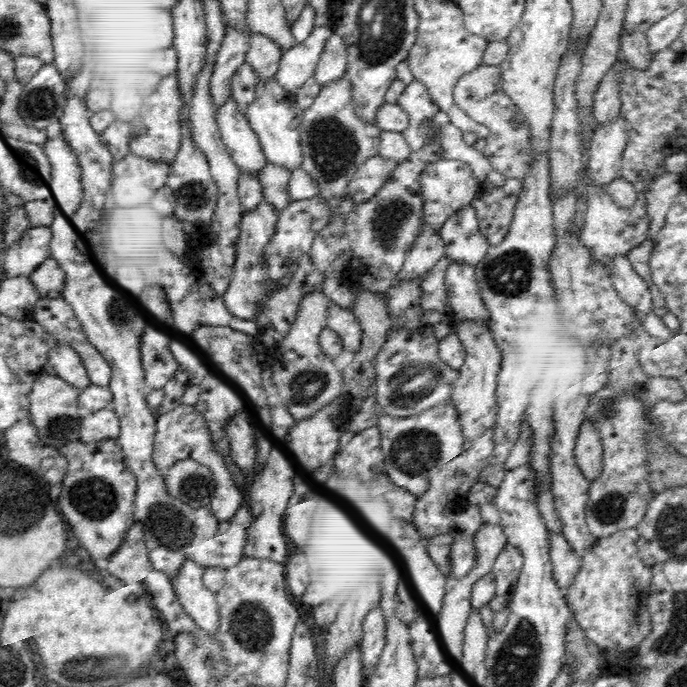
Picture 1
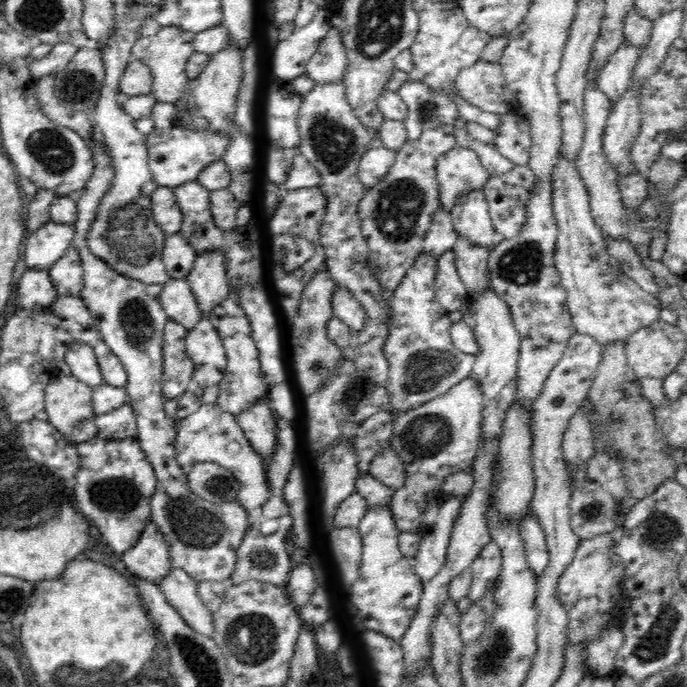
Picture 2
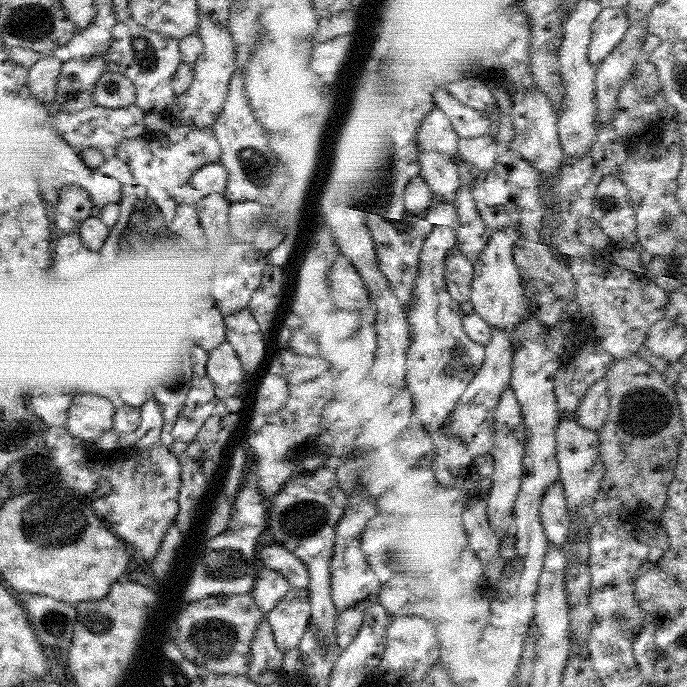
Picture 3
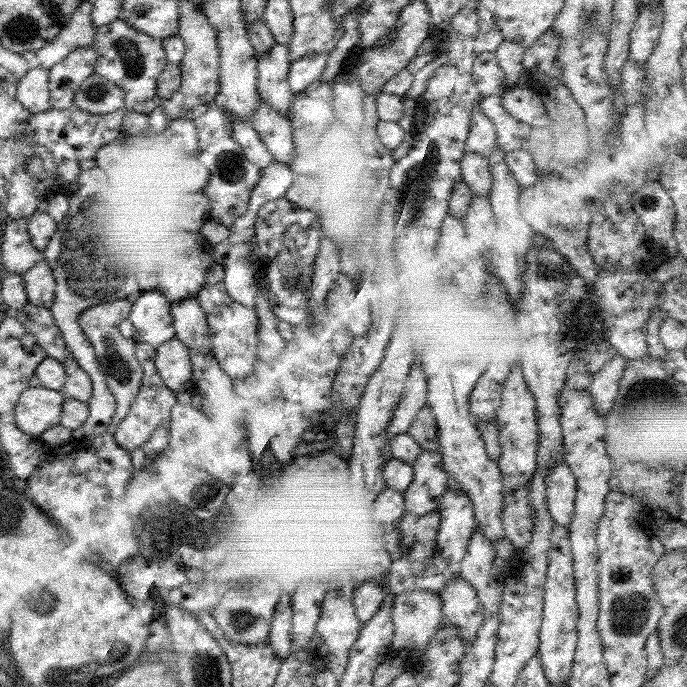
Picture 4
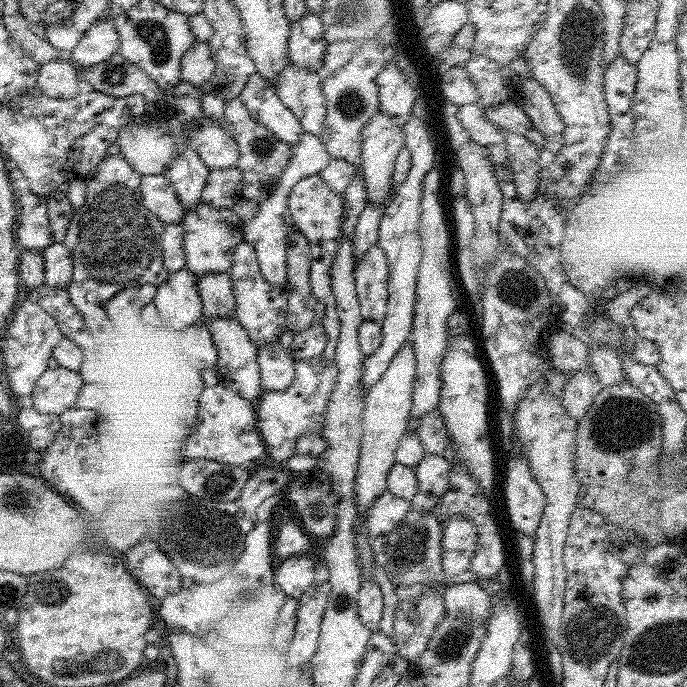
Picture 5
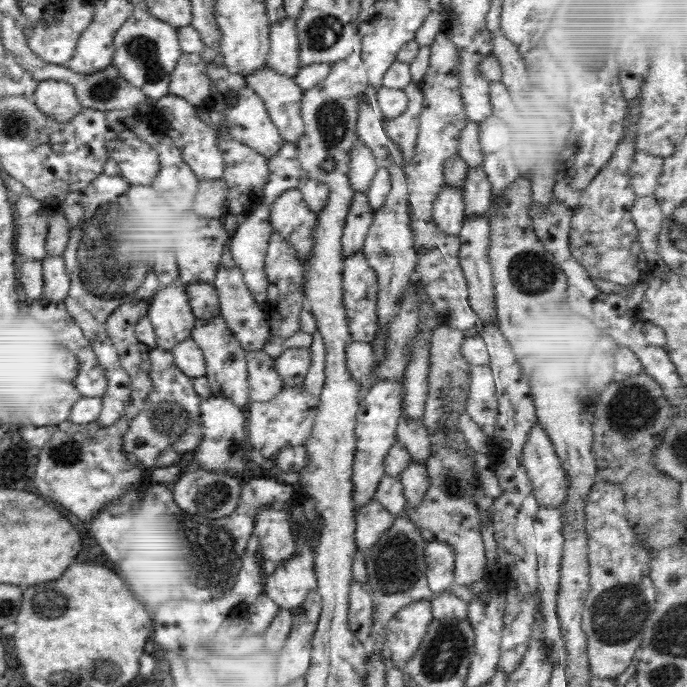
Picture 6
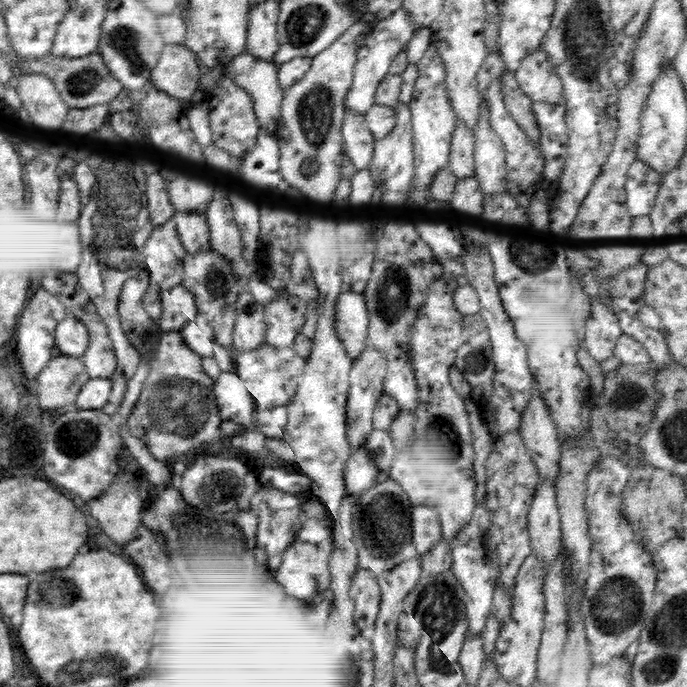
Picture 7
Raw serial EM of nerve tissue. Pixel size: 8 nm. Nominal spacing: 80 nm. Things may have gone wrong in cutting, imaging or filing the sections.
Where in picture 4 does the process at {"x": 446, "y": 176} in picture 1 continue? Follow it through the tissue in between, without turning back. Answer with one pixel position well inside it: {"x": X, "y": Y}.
{"x": 482, "y": 140}

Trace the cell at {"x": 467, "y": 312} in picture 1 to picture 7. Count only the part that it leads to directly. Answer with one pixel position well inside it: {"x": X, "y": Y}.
{"x": 467, "y": 198}

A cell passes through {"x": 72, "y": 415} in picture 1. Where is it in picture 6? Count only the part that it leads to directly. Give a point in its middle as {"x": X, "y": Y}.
{"x": 53, "y": 403}

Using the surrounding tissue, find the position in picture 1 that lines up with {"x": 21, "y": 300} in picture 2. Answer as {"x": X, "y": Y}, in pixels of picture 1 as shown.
{"x": 2, "y": 302}

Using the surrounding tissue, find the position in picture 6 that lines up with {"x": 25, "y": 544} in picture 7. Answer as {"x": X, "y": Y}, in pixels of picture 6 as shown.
{"x": 17, "y": 555}

